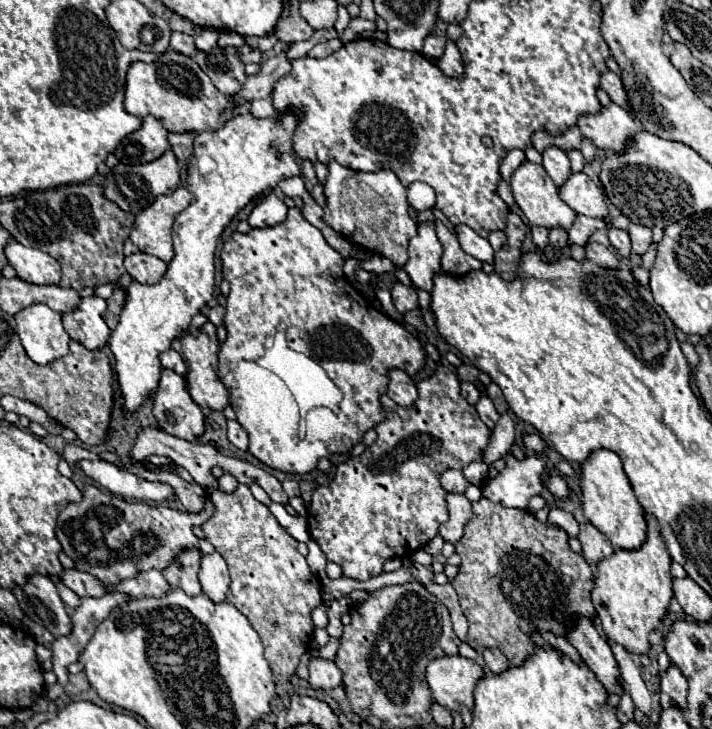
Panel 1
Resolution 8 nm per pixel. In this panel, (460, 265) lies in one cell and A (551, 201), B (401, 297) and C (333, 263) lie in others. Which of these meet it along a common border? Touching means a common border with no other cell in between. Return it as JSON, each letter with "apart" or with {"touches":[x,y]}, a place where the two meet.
{"A":"apart","B":"apart","C":"apart"}

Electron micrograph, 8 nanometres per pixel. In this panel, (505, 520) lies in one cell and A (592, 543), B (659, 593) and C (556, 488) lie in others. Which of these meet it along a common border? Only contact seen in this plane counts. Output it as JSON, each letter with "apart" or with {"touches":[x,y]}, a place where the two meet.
{"A":{"touches":[586,560]},"B":{"touches":[591,590]},"C":"apart"}

